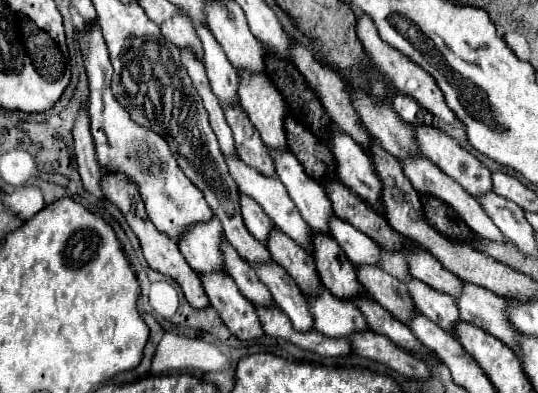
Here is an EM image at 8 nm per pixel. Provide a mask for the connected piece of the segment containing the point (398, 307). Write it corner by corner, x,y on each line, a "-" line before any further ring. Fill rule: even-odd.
359,266
359,280
365,286
371,300
377,300
401,322
411,322
413,314
417,314
417,306
407,290
407,286
381,270
379,266

